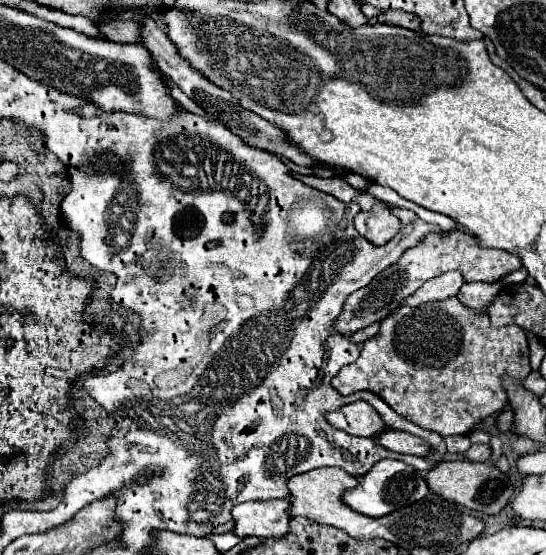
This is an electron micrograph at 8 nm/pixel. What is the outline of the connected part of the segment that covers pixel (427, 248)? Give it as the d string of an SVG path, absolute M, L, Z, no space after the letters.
M463 230L427 234L425 240L419 242L415 248L407 250L397 264L385 268L381 274L377 274L377 278L373 278L373 282L369 282L369 286L353 292L345 300L345 306L337 316L337 322L333 322L333 330L337 330L337 334L351 336L353 332L369 324L381 322L383 318L393 314L401 306L401 302L407 296L411 296L423 282L437 278L449 270L459 270L465 282L497 282L505 274L519 268L521 268L521 260L517 256L505 250L483 248L479 246L477 238L473 238L473 234L467 234Z

